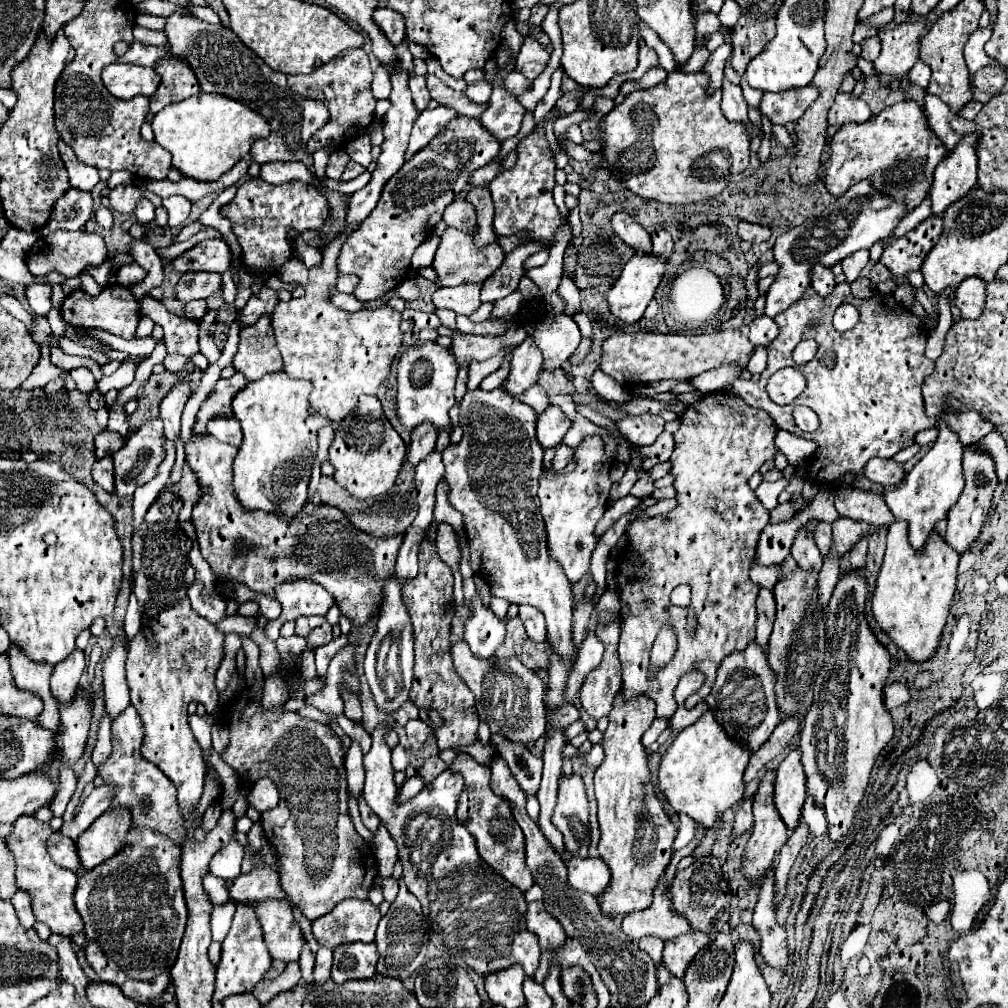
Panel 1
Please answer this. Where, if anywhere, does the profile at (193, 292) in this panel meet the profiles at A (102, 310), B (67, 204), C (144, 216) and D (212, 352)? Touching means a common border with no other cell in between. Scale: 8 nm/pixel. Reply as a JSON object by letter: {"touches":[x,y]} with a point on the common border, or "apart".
{"A":"apart","B":"apart","C":"apart","D":"apart"}

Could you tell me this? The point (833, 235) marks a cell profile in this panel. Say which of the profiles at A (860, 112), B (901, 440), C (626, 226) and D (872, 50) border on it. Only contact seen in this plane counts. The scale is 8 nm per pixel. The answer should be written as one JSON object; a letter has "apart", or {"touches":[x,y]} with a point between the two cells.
{"A":"apart","B":{"touches":[793,302]},"C":"apart","D":"apart"}

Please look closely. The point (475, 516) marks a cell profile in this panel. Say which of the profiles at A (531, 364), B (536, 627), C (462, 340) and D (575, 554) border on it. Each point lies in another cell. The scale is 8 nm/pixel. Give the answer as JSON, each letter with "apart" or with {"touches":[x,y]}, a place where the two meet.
{"A":{"touches":[508,393]},"B":{"touches":[541,613]},"C":{"touches":[459,407]},"D":{"touches":[547,534]}}

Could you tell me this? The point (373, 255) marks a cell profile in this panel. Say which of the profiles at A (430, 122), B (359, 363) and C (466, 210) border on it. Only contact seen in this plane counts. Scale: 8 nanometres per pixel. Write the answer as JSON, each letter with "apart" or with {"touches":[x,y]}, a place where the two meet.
{"A":{"touches":[431,138]},"B":{"touches":[339,252]},"C":{"touches":[447,206]}}

